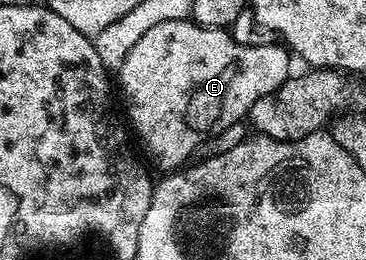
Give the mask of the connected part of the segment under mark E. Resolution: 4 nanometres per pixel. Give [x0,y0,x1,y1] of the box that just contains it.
[117,18,293,172]

